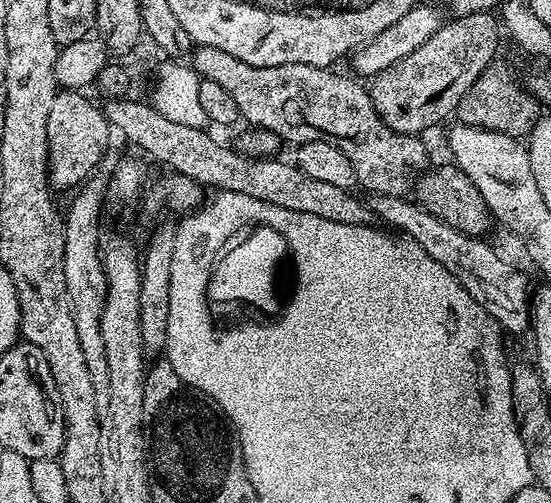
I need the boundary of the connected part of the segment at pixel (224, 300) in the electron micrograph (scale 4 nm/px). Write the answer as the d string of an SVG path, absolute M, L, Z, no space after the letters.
M256 228L247 231L233 246L227 247L226 251L222 254L222 259L214 266L214 273L210 275L210 290L209 297L215 305L218 304L247 304L250 308L255 308L258 312L274 312L277 313L280 308L280 300L278 304L278 271L282 268L282 263L288 260L288 241L282 237L276 230L271 228Z

